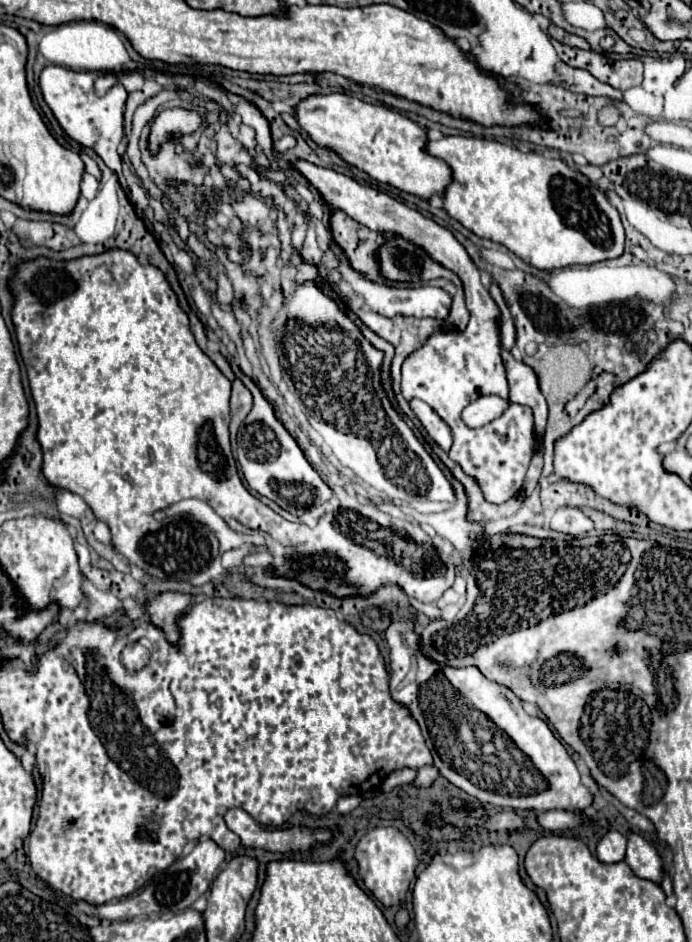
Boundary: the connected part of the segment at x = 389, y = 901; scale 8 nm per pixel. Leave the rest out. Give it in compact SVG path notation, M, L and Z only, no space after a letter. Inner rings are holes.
M394 827L375 828L355 847L355 859L359 867L359 875L363 879L363 885L373 893L377 901L381 901L385 907L399 905L405 901L405 895L411 887L411 881L415 879L415 870L419 864L415 849L409 839Z

